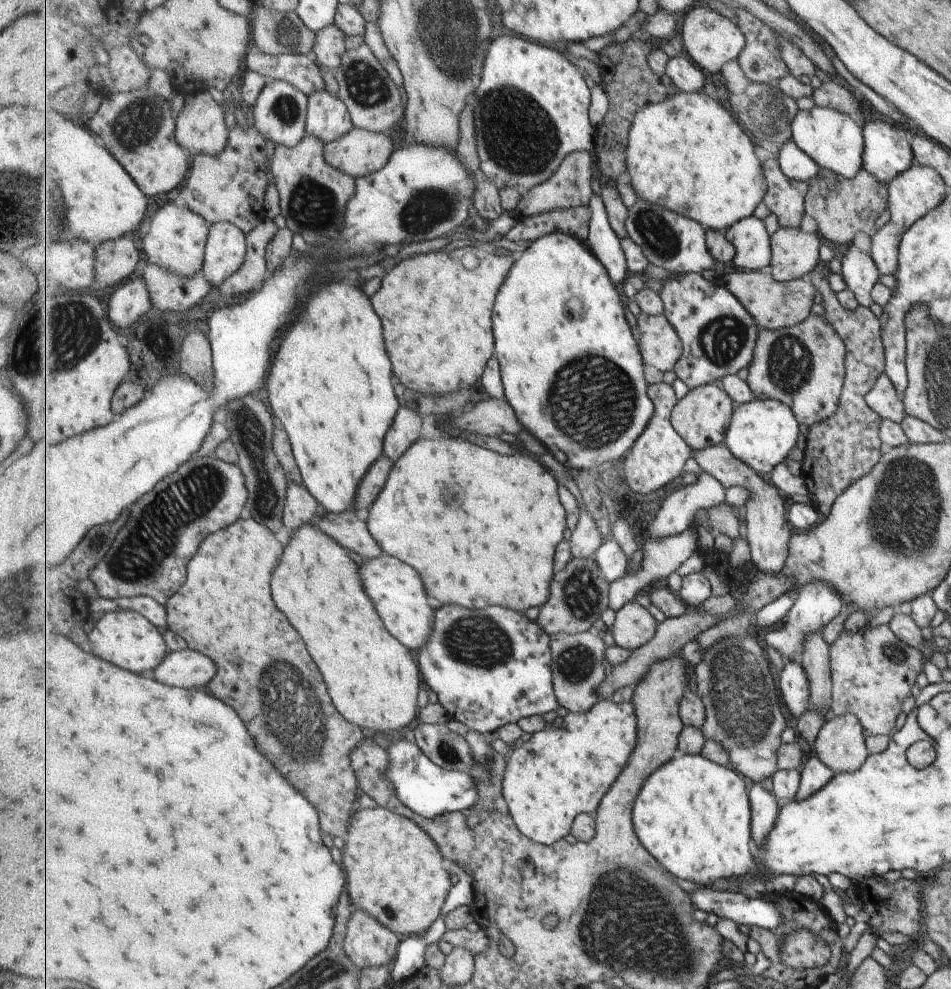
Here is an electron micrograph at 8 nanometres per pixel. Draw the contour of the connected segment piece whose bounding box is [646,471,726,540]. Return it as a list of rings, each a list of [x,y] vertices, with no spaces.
[[[704,471],[697,476],[695,482],[683,487],[675,487],[656,511],[654,520],[651,521],[646,530],[646,538],[661,540],[661,538],[683,534],[687,528],[694,525],[693,518],[697,518],[701,511],[708,511],[711,508],[721,506],[725,502],[725,489],[722,482],[719,482],[715,476],[711,476],[709,472]]]

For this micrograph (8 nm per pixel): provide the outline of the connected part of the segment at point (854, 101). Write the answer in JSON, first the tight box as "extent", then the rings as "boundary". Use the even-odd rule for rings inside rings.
{"extent":[811,80,860,116],"boundary":[[[833,80],[823,82],[819,88],[812,90],[811,98],[818,107],[838,109],[849,116],[860,109],[858,94],[848,86],[837,84]]]}

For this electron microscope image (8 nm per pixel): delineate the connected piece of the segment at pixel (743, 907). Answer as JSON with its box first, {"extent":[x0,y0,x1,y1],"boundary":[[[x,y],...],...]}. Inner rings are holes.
{"extent":[691,887,785,930],"boundary":[[[705,887],[691,894],[691,902],[697,906],[697,910],[707,915],[715,914],[719,918],[733,920],[738,925],[777,930],[785,922],[783,914],[771,904],[770,897],[749,898],[745,894]]]}

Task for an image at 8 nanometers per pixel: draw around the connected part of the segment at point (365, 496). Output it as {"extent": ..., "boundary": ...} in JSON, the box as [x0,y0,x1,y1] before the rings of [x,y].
{"extent":[355,455,393,509],"boundary":[[[383,455],[375,461],[374,466],[370,468],[366,478],[359,486],[358,495],[355,496],[355,509],[371,508],[371,505],[379,498],[381,491],[384,489],[393,465],[393,460]]]}

